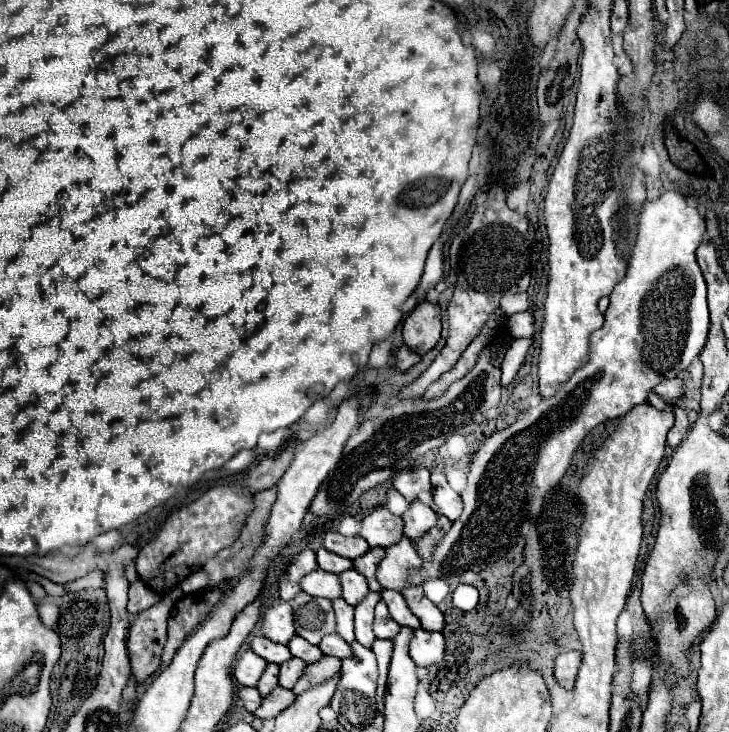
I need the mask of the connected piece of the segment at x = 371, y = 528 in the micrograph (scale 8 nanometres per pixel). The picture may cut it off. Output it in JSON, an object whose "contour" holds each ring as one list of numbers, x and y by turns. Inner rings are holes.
{"contour":[[376,507,362,519,360,535,368,541,370,547,386,549,404,537,404,523,386,507]]}

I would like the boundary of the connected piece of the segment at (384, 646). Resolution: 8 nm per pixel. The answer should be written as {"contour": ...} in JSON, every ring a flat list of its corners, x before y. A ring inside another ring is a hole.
{"contour":[[376,639,372,651,374,651,374,655,376,655,376,659,378,659,378,667,380,667,378,691,376,691,376,693,384,693,384,689,386,689,386,675,388,675,390,657,392,657,392,641,390,641,390,639]]}

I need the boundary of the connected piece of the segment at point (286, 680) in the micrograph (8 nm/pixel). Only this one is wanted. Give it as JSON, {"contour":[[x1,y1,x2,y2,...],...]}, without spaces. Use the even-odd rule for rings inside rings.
{"contour":[[292,657,290,663,282,663,280,665,280,685,284,689,292,689,296,681,300,679,300,675,304,673,304,669,306,669,306,663,296,657]]}

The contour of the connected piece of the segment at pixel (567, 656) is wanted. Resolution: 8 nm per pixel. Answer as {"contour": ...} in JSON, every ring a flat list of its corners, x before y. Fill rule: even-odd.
{"contour":[[564,651,556,657,556,667,554,667,554,677,564,689,572,689,578,669,582,663,582,653,580,651]]}

